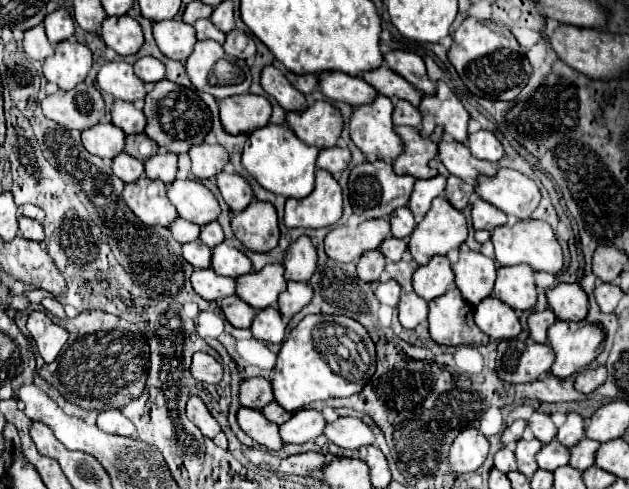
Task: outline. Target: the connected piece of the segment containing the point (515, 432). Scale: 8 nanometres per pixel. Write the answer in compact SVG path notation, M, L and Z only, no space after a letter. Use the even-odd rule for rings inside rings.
M514 420L514 422L502 432L502 442L504 442L504 446L512 448L512 446L522 438L524 428L526 428L526 420Z

